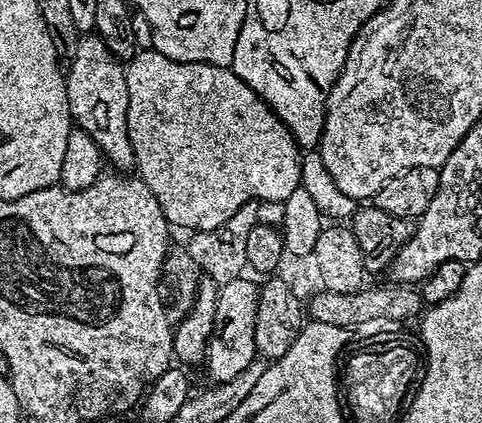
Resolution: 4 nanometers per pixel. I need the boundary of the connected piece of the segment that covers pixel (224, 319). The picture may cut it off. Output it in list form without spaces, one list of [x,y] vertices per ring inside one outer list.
[[[241,277],[223,284],[218,293],[218,309],[214,313],[214,327],[208,338],[208,354],[206,368],[213,384],[230,381],[246,365],[250,365],[257,358],[254,345],[254,317],[258,313],[260,293],[257,284],[251,283],[248,277]]]

